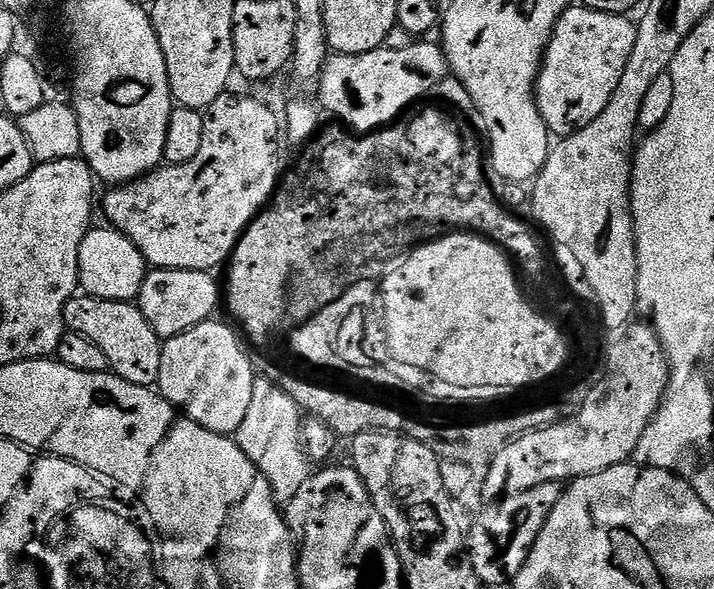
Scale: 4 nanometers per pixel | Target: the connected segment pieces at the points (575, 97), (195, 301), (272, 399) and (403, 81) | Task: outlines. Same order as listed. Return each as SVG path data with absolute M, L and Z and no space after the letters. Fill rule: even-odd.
M583 6L567 8L561 14L552 31L548 49L544 51L535 90L536 105L553 137L563 138L590 126L590 122L594 122L594 118L606 110L606 102L610 102L614 90L618 90L622 70L626 70L626 62L630 62L630 54L634 50L636 24L628 19L627 15L619 12L599 12Z
M152 268L142 282L142 290L138 297L138 306L142 314L146 314L146 322L154 326L161 341L174 338L186 330L217 315L216 307L222 304L222 288L216 285L212 272L198 270L178 270L177 268Z
M257 375L250 407L246 409L246 418L242 418L242 426L238 426L234 439L242 454L246 454L246 458L250 458L254 466L258 466L266 482L270 482L272 496L281 506L287 506L290 498L294 498L294 494L298 494L298 489L312 476L314 464L308 459L308 452L304 448L304 424L300 407L294 402L294 398L290 398L290 394L286 394L286 390L280 388L275 379L267 375Z
M413 42L404 49L375 48L366 54L329 55L318 81L319 107L345 120L340 122L356 134L375 132L391 125L403 108L411 109L415 100L422 99L435 84L443 82L444 75L449 75L443 47L439 43L424 43L428 42Z

